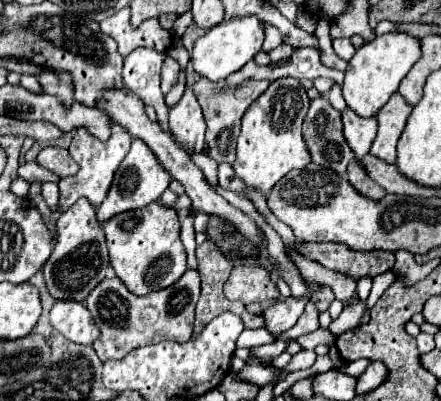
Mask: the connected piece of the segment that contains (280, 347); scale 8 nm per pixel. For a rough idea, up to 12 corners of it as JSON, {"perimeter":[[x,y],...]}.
{"perimeter":[[288,339],[278,343],[254,347],[258,357],[278,357],[288,347]]}

